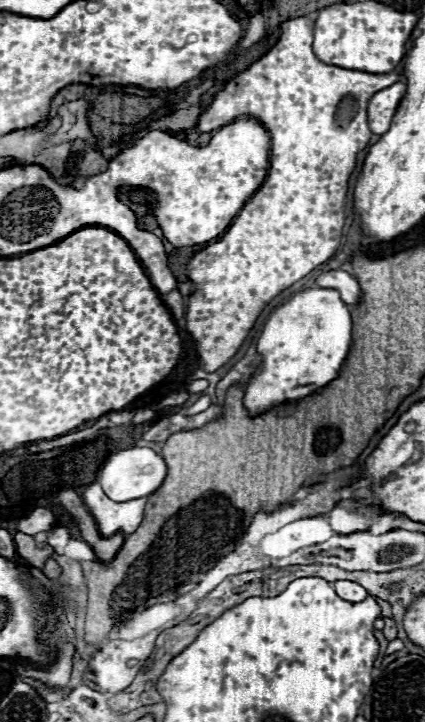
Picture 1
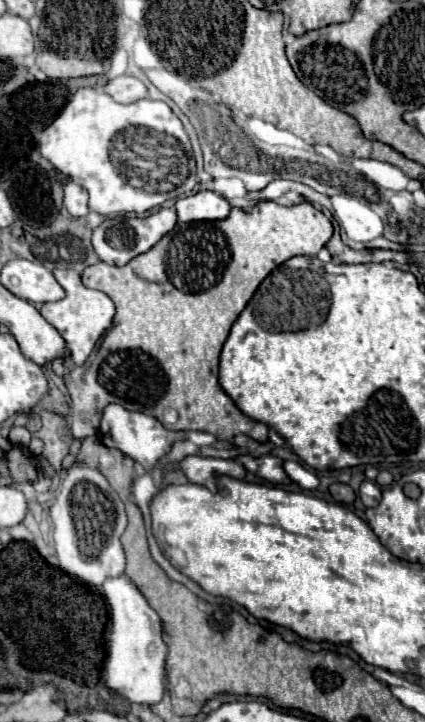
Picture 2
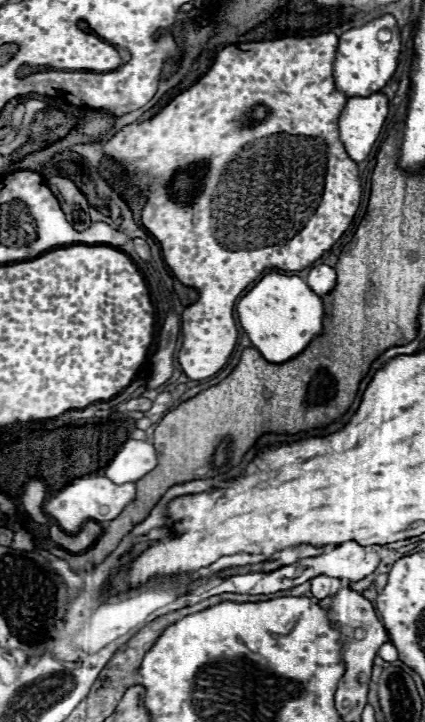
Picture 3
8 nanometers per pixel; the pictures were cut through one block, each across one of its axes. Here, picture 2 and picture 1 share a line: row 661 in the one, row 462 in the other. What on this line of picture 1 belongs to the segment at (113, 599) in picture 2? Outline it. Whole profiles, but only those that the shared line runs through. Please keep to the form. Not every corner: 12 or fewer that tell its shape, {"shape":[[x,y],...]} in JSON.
{"shape":[[152,448],[112,454],[97,481],[126,502],[156,492],[166,462]]}

